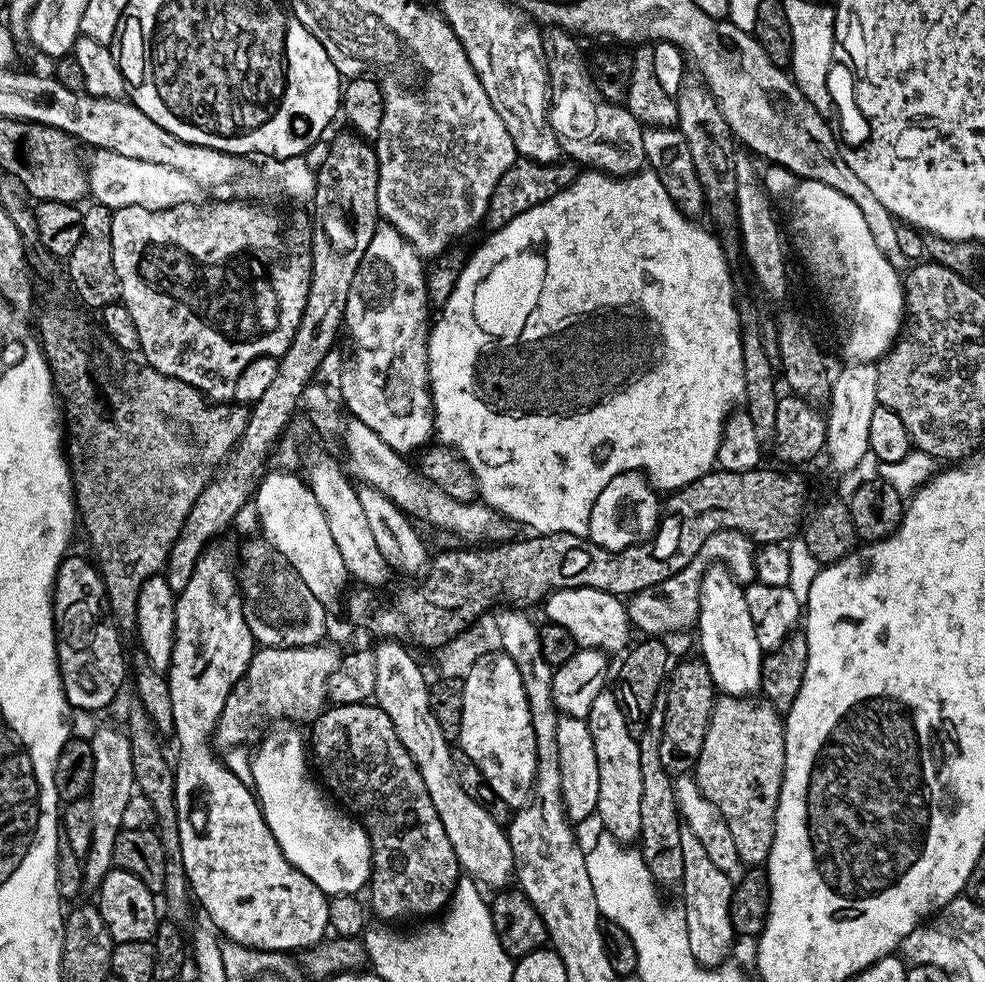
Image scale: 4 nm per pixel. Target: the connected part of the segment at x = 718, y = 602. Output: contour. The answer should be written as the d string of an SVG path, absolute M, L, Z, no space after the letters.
M713 563L701 578L699 628L698 650L700 646L701 652L699 655L710 670L710 678L717 689L726 696L745 698L759 693L765 653L754 630L754 618L750 618L750 606L746 606L744 588L722 563Z

